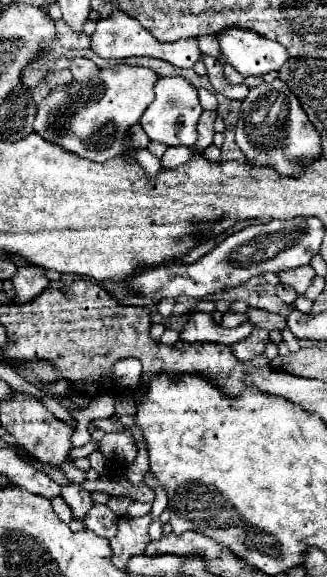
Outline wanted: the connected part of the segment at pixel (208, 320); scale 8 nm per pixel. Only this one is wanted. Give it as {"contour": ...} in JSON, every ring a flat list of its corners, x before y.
{"contour":[[195,312,189,316,189,322,185,324,185,330,181,332,181,340,185,340,185,342,217,342,217,344,233,346,239,340,249,338,251,330,253,330,251,322,245,322,239,328,227,330,227,328,215,324,211,314]]}

